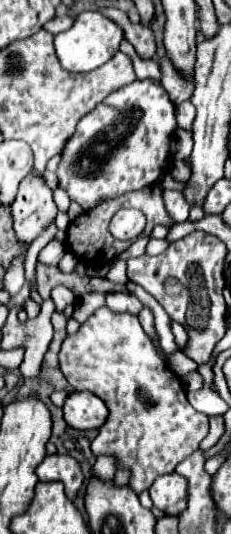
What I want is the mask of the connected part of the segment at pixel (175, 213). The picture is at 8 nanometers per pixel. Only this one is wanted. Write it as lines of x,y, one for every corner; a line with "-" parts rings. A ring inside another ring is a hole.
163,190
163,202
165,202
165,208
167,208
169,216
175,222
185,222
187,220
189,206
183,200
183,194
179,190

